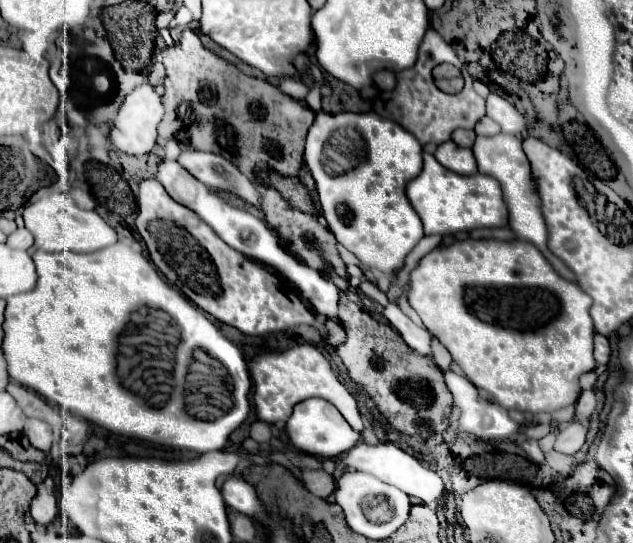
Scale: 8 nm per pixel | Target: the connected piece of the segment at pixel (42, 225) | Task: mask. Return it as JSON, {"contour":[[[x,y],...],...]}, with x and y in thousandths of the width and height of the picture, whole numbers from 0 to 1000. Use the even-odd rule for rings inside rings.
{"contour":[[[81,357],[46,376],[36,390],[36,405],[55,438],[55,453],[71,464],[150,464],[185,446],[182,424],[150,387],[125,383],[109,357]]]}

